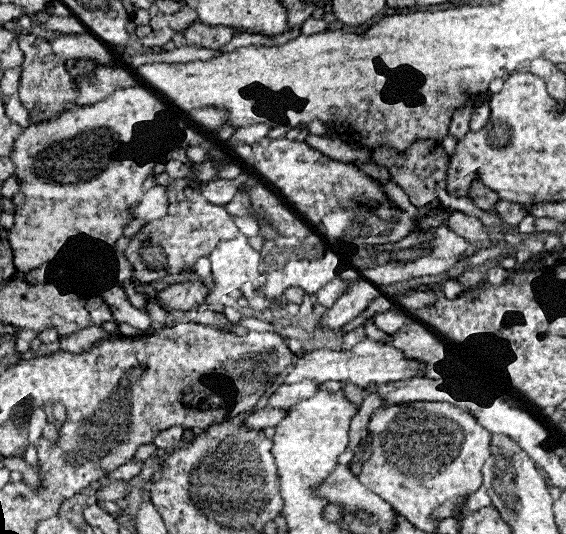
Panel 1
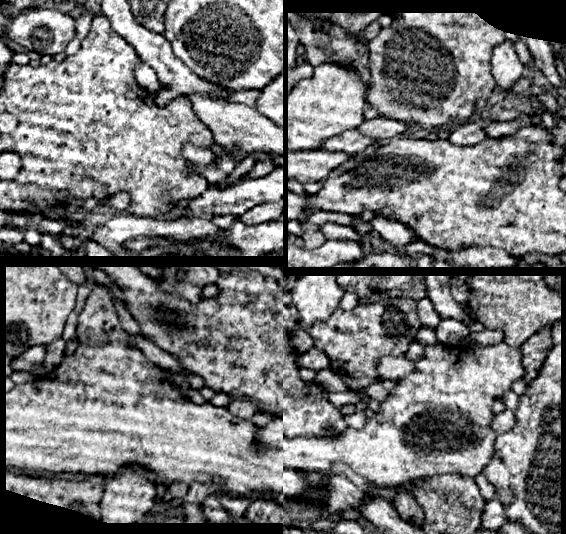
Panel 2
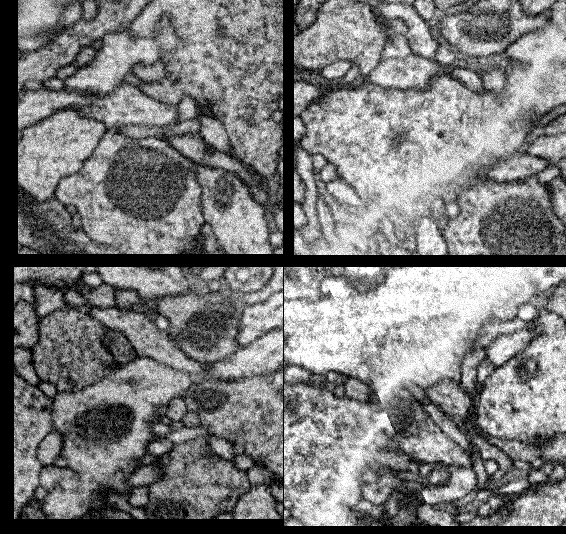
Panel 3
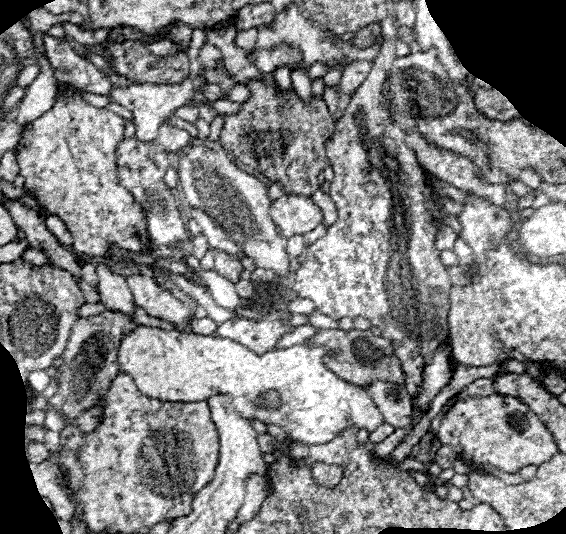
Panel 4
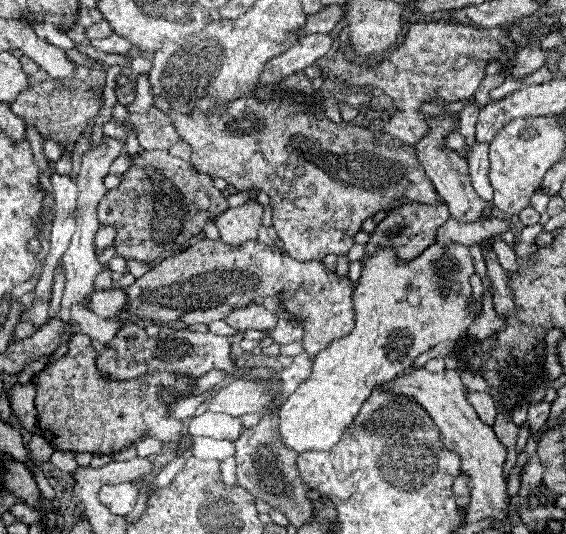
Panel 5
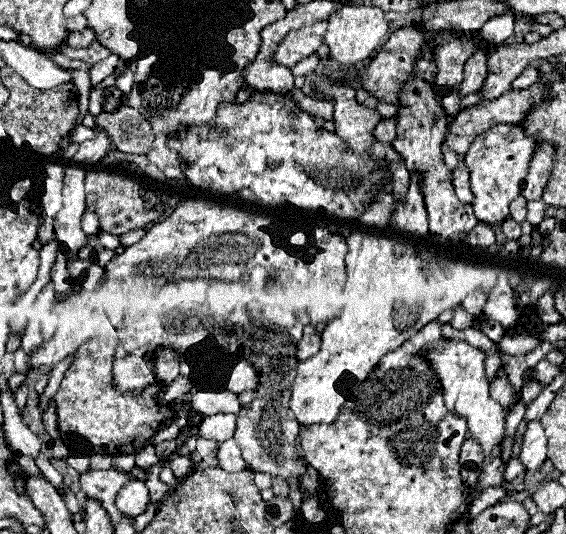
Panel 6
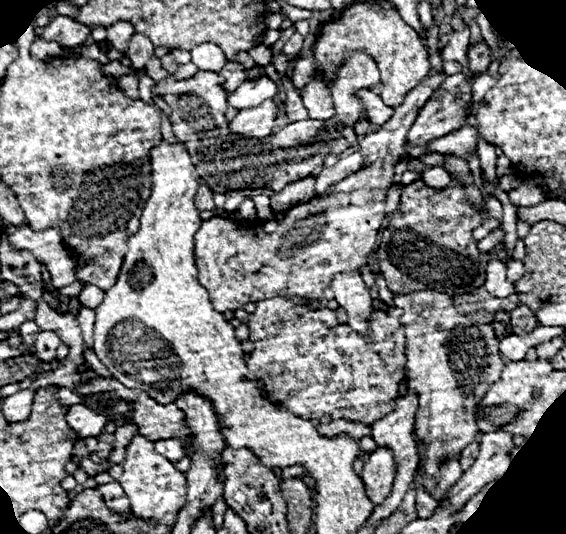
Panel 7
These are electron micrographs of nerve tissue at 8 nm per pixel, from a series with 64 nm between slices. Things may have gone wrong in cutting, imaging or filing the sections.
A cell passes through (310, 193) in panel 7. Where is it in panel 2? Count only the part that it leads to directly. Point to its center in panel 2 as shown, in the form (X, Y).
(313, 239)

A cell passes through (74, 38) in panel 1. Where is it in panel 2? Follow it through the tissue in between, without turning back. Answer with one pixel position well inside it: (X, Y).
(379, 512)

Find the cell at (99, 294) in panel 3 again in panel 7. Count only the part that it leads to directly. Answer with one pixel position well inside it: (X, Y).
(563, 360)

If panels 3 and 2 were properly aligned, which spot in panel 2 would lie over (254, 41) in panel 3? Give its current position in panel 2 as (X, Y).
(72, 127)

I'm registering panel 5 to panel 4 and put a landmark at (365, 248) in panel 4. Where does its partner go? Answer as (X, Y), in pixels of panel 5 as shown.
(304, 185)

